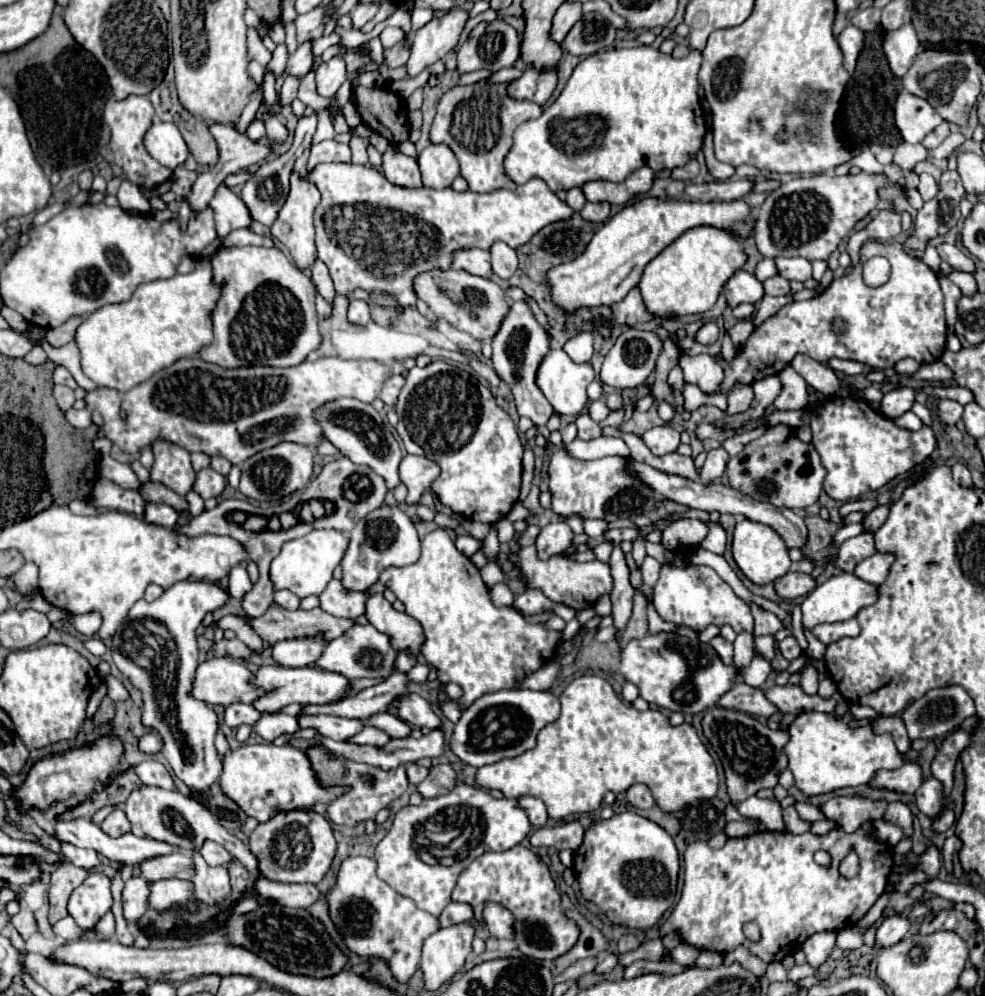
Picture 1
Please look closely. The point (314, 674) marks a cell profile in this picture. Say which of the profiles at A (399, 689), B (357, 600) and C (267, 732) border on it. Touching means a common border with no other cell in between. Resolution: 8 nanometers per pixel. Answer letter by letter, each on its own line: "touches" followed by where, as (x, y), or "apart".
A: touches (326, 702)
B: apart
C: touches (271, 713)

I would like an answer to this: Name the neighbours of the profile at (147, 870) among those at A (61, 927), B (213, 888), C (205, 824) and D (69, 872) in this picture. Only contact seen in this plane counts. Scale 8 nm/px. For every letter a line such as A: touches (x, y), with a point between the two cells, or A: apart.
A: apart
B: touches (192, 866)
C: touches (184, 850)
D: apart

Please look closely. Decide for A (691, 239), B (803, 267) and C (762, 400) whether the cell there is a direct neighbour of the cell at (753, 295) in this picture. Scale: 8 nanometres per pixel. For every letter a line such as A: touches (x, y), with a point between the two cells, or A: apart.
A: touches (729, 278)
B: apart
C: apart

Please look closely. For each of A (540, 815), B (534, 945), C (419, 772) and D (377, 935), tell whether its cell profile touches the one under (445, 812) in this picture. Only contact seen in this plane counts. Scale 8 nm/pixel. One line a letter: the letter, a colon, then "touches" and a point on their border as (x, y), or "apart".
A: touches (526, 813)
B: touches (476, 858)
C: apart
D: touches (399, 893)

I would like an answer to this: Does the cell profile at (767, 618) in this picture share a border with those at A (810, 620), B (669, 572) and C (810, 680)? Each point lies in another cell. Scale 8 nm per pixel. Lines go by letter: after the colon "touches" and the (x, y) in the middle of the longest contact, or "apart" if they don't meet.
A: apart
B: touches (752, 617)
C: apart

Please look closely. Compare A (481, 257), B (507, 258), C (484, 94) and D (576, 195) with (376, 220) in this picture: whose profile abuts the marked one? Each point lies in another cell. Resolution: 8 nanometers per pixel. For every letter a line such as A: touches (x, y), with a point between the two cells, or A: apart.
A: touches (465, 248)
B: touches (503, 242)
C: touches (492, 190)
D: touches (569, 206)

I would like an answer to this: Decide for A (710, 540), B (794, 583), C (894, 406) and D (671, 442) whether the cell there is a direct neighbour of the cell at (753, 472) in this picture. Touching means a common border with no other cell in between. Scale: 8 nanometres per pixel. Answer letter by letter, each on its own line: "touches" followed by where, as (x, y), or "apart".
A: apart
B: apart
C: apart
D: apart

